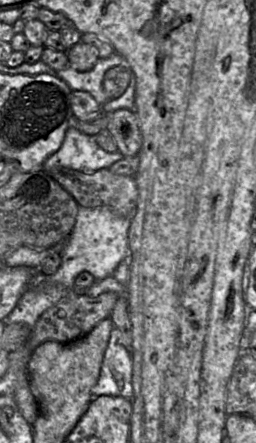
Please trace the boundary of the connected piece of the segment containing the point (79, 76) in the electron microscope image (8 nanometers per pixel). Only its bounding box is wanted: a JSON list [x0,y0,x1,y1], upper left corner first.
[56,52,126,105]

